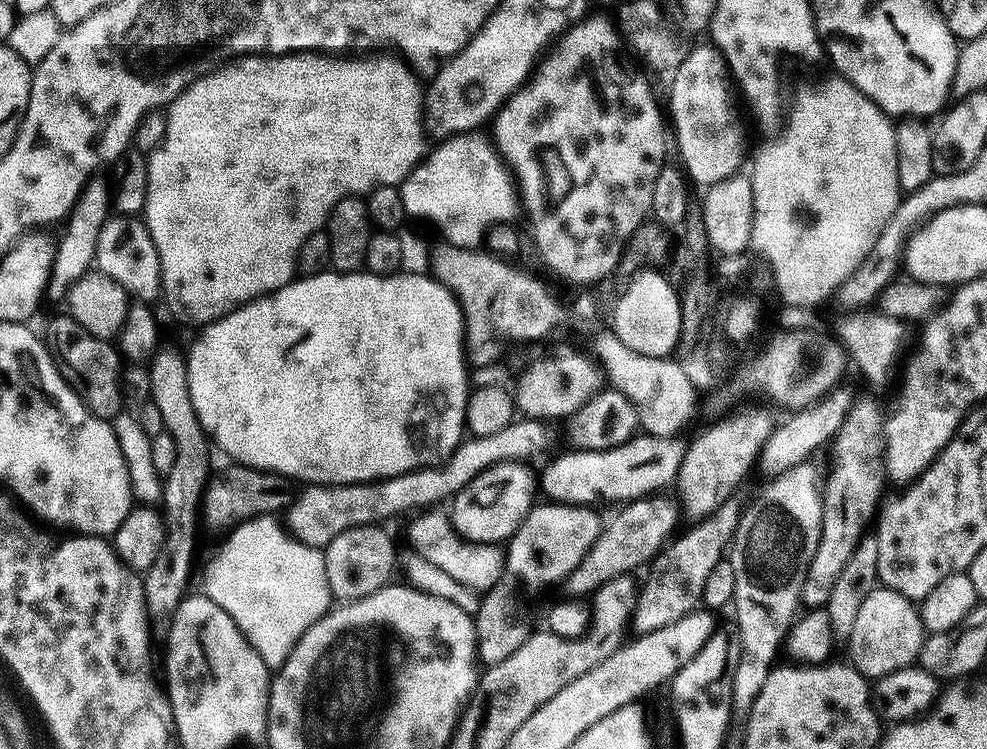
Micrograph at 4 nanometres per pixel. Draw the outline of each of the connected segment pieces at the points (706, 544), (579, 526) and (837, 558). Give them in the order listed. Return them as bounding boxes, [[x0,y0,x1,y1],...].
[[634,498,742,633],[506,502,602,588],[813,399,881,586]]

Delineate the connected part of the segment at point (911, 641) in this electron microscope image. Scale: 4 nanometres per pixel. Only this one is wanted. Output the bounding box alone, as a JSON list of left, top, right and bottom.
[847,586,924,678]

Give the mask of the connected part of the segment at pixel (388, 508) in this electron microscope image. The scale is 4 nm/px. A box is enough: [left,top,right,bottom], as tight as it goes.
[286,418,548,549]

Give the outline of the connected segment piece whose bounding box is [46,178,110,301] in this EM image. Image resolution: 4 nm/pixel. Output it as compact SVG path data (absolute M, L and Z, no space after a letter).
M93 178L80 192L70 215L67 217L68 229L64 232L60 244L55 245L52 257L52 272L48 275L46 296L52 300L63 301L67 297L69 288L78 278L93 267L96 258L96 243L99 240L99 232L103 230L105 221L110 216L110 184L101 178Z

